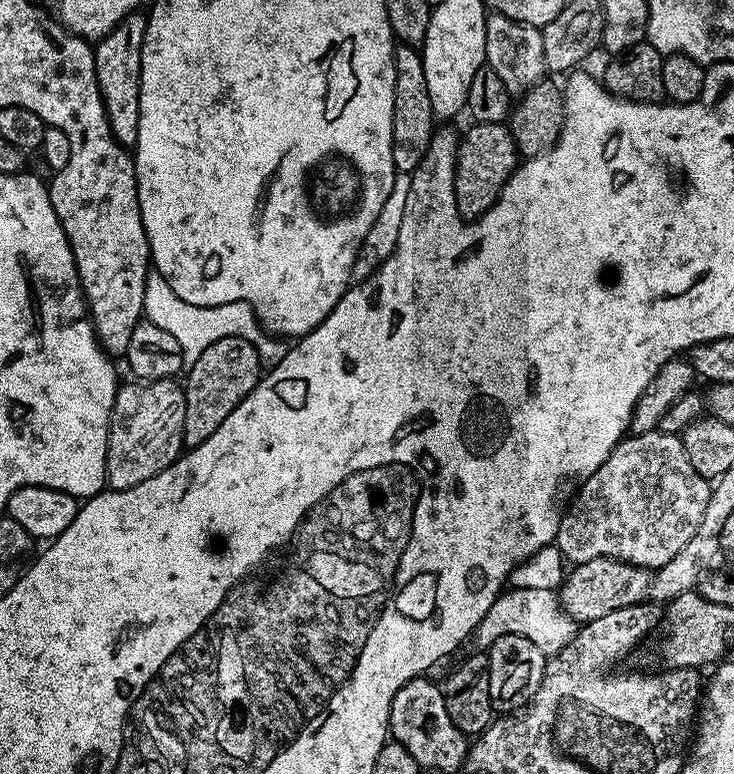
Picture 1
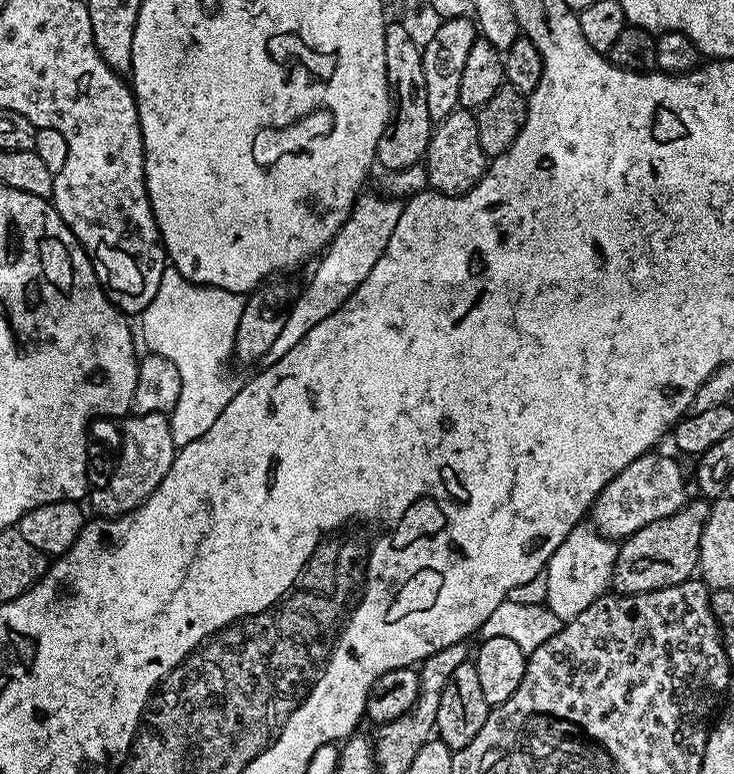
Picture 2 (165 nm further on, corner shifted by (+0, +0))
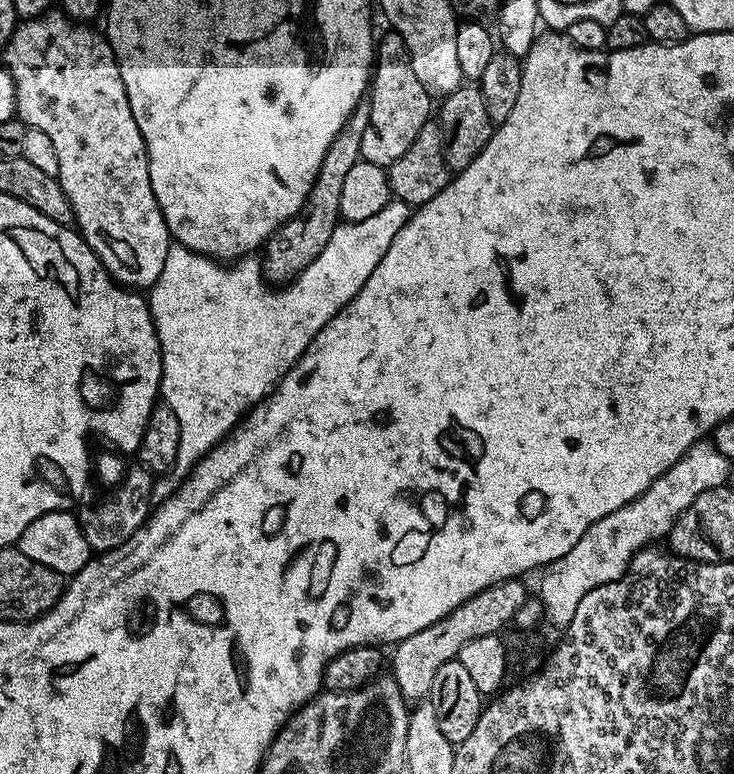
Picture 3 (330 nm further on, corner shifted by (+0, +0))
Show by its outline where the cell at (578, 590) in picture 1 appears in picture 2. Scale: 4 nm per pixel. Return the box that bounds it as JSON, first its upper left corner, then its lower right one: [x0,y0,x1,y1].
[611,499,710,595]

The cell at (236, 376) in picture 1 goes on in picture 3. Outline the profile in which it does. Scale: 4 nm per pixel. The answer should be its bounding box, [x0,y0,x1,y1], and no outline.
[262,102,370,286]

